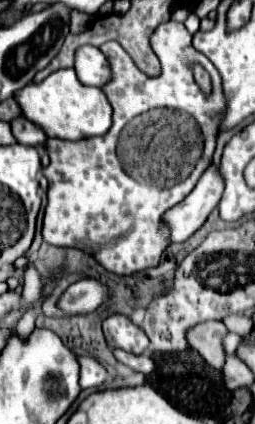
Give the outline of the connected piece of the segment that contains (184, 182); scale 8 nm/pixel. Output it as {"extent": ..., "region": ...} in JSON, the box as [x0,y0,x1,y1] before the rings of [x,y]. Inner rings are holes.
{"extent":[43,20,227,276],"region":[[[169,20],[169,22],[165,22],[165,24],[159,24],[159,26],[157,26],[157,30],[151,34],[151,48],[153,48],[153,52],[157,54],[157,58],[159,58],[159,62],[161,62],[161,68],[163,68],[161,76],[157,76],[157,78],[149,78],[149,76],[145,76],[143,72],[139,72],[139,68],[135,66],[135,62],[131,62],[131,56],[129,56],[129,54],[127,54],[127,52],[125,52],[125,50],[123,50],[123,48],[121,48],[117,42],[105,42],[105,44],[101,46],[101,52],[103,52],[103,54],[105,54],[105,58],[109,60],[109,66],[111,66],[111,80],[109,80],[109,82],[107,82],[107,84],[101,88],[101,90],[105,92],[105,96],[107,96],[107,100],[109,100],[109,104],[111,104],[111,108],[113,108],[113,124],[111,124],[111,128],[109,128],[109,130],[107,130],[107,134],[103,134],[103,136],[91,136],[91,138],[83,138],[83,140],[59,140],[59,138],[47,138],[47,142],[43,144],[45,152],[47,152],[47,154],[49,154],[49,158],[51,158],[51,164],[49,164],[49,166],[43,170],[45,178],[49,180],[49,190],[47,190],[47,206],[45,206],[45,222],[43,222],[43,240],[45,240],[47,244],[53,244],[53,246],[79,248],[79,250],[83,250],[83,252],[91,254],[91,256],[93,256],[93,258],[95,258],[95,260],[97,260],[97,262],[99,262],[99,264],[101,264],[101,266],[103,266],[107,272],[113,272],[113,274],[119,274],[119,276],[129,276],[129,274],[135,274],[135,272],[141,272],[141,270],[145,270],[145,268],[151,268],[151,266],[157,266],[157,264],[159,264],[159,260],[161,260],[161,254],[163,254],[163,252],[165,252],[165,248],[169,246],[169,240],[167,240],[167,232],[169,232],[169,228],[167,228],[167,224],[163,224],[163,228],[161,228],[161,218],[163,218],[163,214],[165,214],[169,208],[173,208],[175,204],[179,204],[179,202],[181,202],[181,200],[183,200],[183,198],[185,198],[185,196],[187,196],[187,194],[189,194],[189,192],[195,188],[195,184],[197,184],[199,176],[201,176],[201,174],[203,174],[203,170],[205,170],[205,168],[211,164],[211,156],[213,156],[213,150],[215,150],[217,136],[219,136],[219,124],[221,124],[223,112],[225,112],[225,108],[227,108],[227,100],[225,100],[225,96],[223,96],[222,80],[219,72],[217,72],[215,66],[213,66],[211,61],[205,55],[197,52],[197,50],[193,48],[192,35],[187,32],[187,28],[183,26],[183,22]],[[191,64],[201,64],[201,66],[203,66],[203,68],[209,72],[209,76],[211,76],[211,80],[213,80],[213,94],[211,94],[209,98],[207,98],[207,96],[203,96],[203,94],[201,94],[201,90],[199,90],[199,86],[195,84],[195,80],[193,80],[193,70],[191,70]],[[131,120],[139,120],[139,132],[141,132],[141,134],[139,134],[139,136],[141,136],[141,154],[139,154],[139,158],[137,158],[137,160],[139,160],[139,162],[137,162],[137,170],[125,170],[125,162],[123,162],[123,158],[121,158],[121,156],[131,156],[131,126],[127,126],[127,124],[131,124]],[[167,164],[177,164],[175,168],[179,170],[179,174],[181,174],[181,172],[185,172],[185,174],[189,174],[189,172],[191,172],[191,174],[189,174],[189,176],[173,176],[173,170],[169,172],[169,166],[167,166]],[[161,172],[163,172],[163,176],[165,176],[165,172],[169,172],[169,174],[171,174],[171,176],[167,174],[167,184],[165,184],[165,186],[159,186],[159,176],[161,176]]]}

